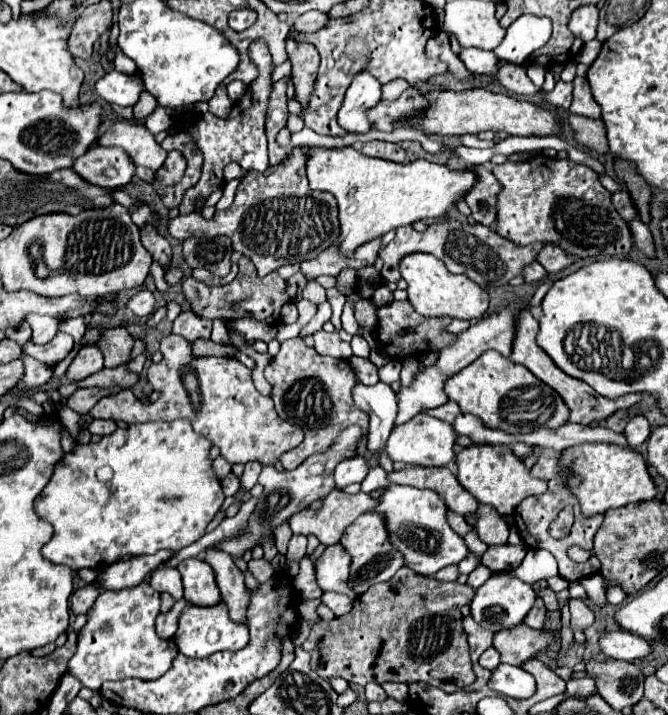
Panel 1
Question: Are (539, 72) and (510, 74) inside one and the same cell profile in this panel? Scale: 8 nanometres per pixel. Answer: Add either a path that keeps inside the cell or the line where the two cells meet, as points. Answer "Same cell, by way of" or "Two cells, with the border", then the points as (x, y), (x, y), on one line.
Two cells, with the border (525, 65), (527, 75), (531, 78), (531, 81), (533, 81), (533, 83), (537, 87), (539, 87), (540, 90)

